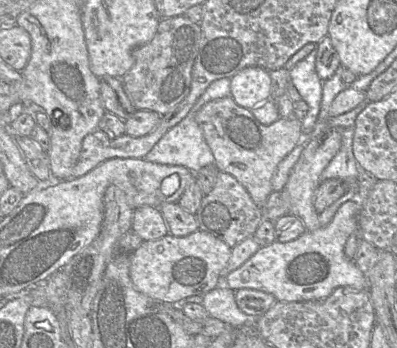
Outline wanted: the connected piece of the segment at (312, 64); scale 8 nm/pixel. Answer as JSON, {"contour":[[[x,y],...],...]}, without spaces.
{"contour":[[[317,46],[289,71],[291,83],[308,105],[308,111],[302,118],[303,138],[314,129],[321,108],[323,81],[316,72],[316,56]]]}

